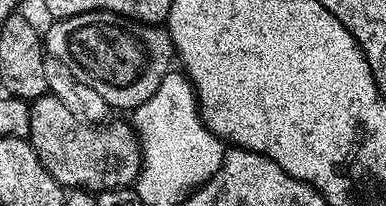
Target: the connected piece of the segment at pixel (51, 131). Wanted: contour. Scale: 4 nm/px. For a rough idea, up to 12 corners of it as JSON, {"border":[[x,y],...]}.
{"border":[[52,94],[29,142],[63,186],[126,186],[142,168],[131,125],[101,128]]}

